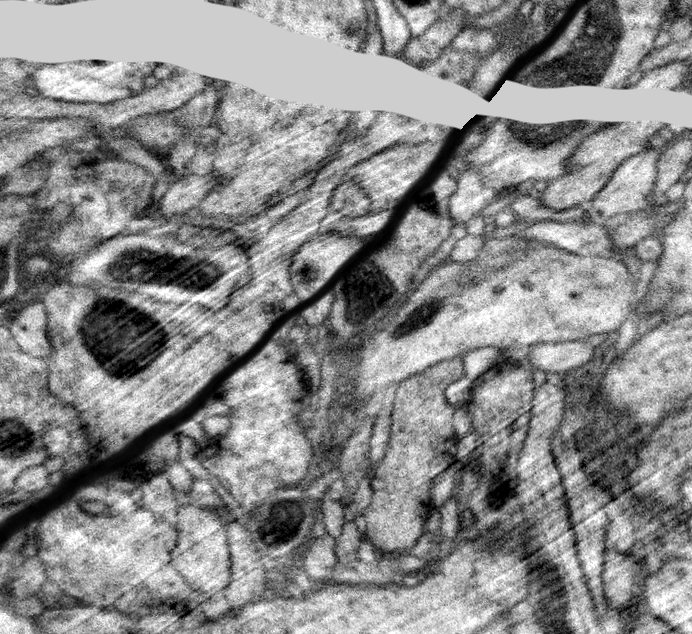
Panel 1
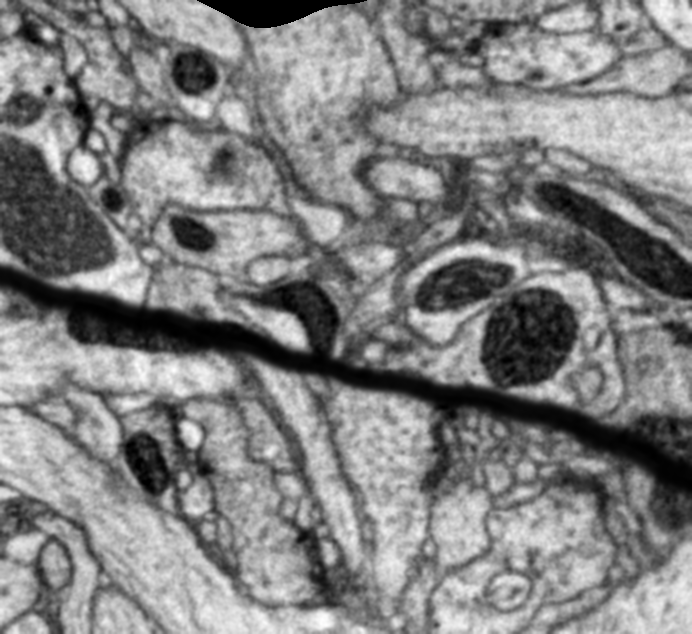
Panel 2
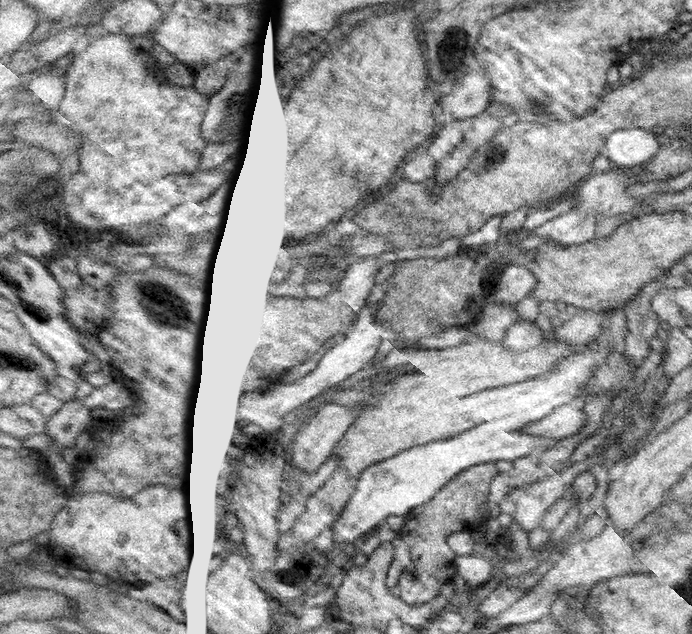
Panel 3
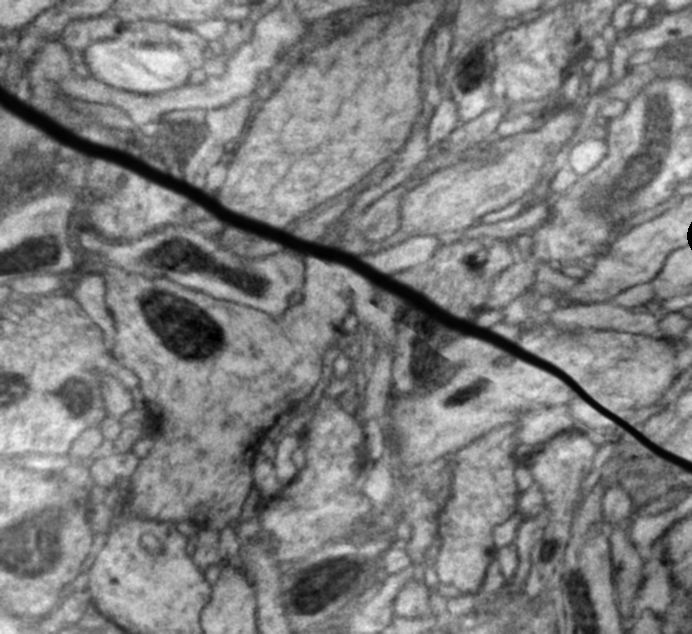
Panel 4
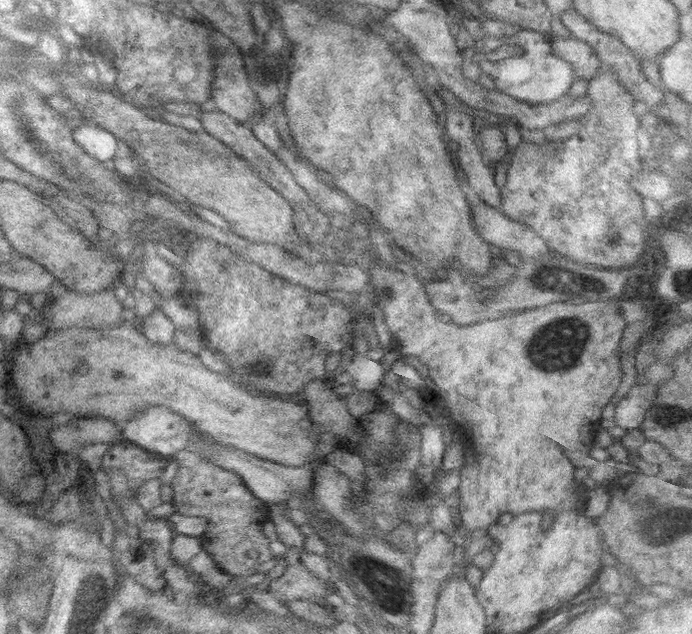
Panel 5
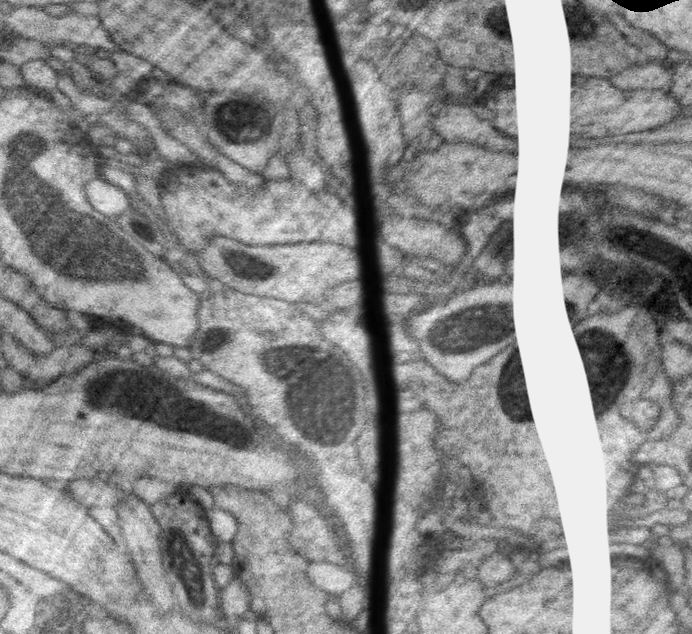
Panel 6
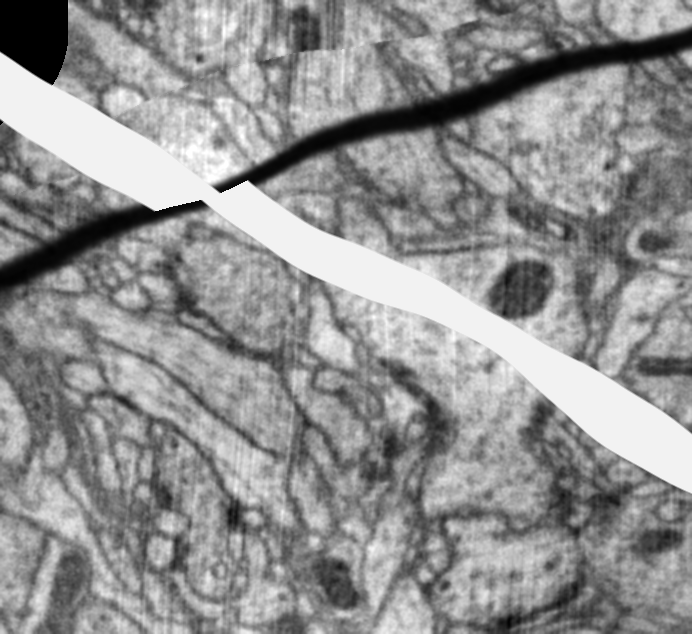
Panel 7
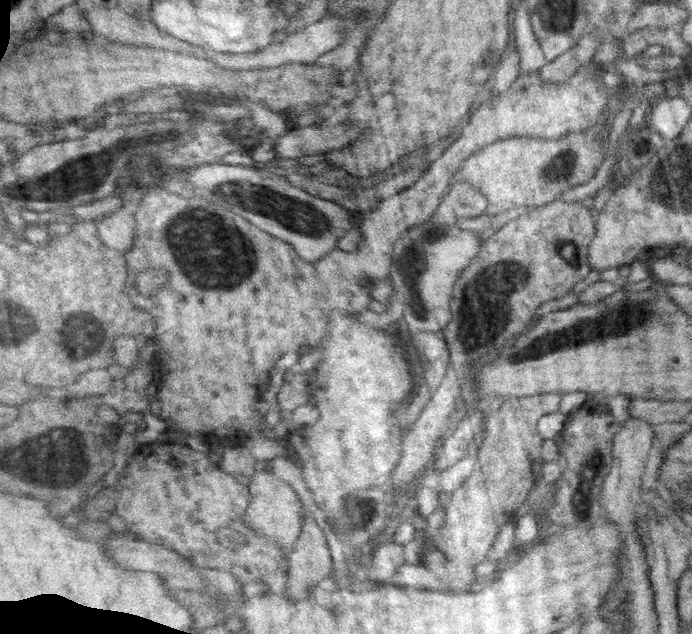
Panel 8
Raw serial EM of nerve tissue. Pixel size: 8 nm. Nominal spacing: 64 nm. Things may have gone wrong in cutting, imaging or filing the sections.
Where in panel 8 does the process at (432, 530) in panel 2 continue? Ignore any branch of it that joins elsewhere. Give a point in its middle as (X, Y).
(278, 515)

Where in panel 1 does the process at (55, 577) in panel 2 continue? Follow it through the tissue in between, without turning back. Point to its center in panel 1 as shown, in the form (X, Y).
(618, 571)

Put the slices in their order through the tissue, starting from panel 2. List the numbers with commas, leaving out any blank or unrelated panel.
2, 6, 8, 1, 4, 5, 7, 3

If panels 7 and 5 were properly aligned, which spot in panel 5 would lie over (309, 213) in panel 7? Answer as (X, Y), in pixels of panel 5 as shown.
(350, 288)

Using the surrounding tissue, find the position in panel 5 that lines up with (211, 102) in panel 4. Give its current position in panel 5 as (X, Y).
(474, 102)

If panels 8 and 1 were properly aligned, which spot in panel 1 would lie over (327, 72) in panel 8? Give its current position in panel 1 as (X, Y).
(196, 112)

